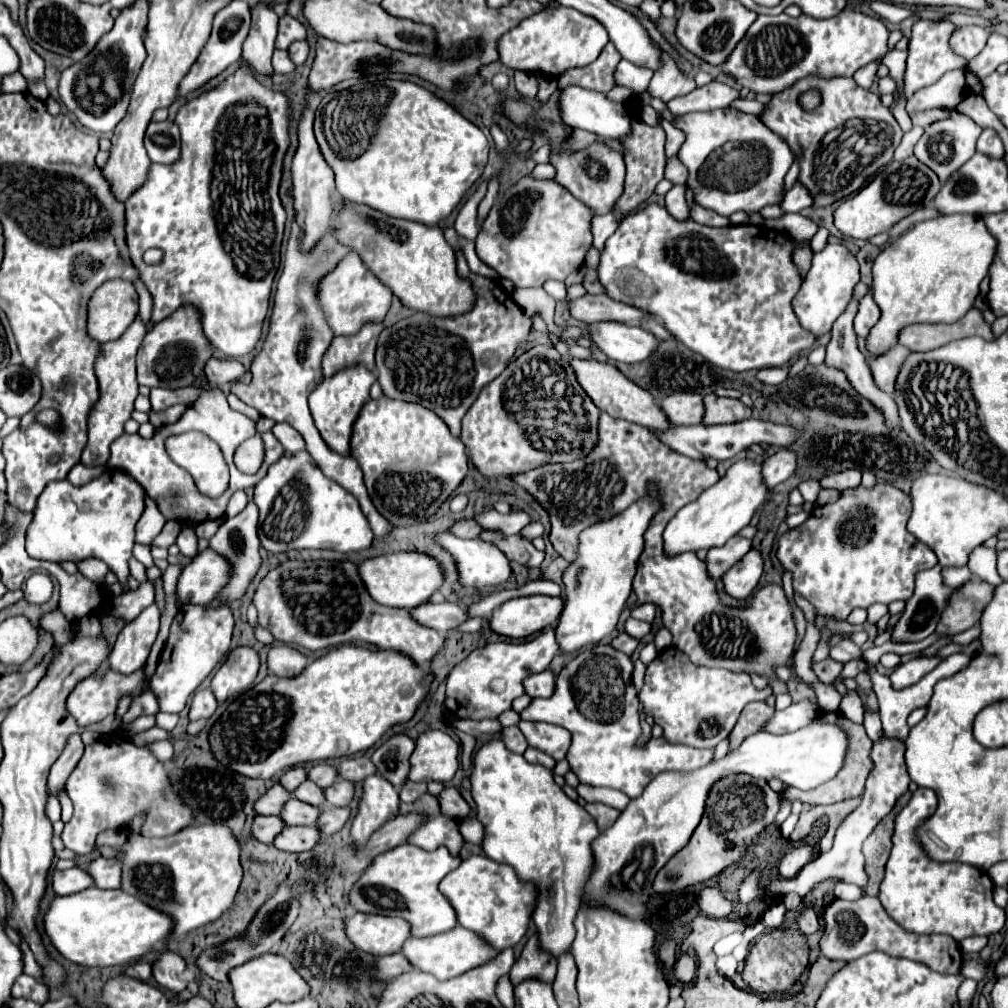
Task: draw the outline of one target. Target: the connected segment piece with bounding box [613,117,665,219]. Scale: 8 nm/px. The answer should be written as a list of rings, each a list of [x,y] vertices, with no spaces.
[[[641,119],[631,121],[633,131],[631,137],[621,139],[625,145],[625,165],[627,165],[627,177],[625,177],[625,191],[623,197],[619,197],[613,213],[617,219],[623,219],[623,213],[637,209],[643,205],[655,191],[657,183],[663,179],[665,173],[665,131],[663,129],[653,129],[645,125]]]

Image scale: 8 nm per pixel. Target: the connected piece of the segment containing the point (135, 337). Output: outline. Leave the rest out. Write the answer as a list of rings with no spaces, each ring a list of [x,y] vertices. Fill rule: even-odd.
[[[137,315],[135,321],[127,327],[127,331],[117,341],[99,345],[99,355],[95,361],[95,375],[99,379],[101,395],[89,415],[89,441],[81,455],[81,463],[85,467],[103,467],[107,463],[111,443],[125,433],[123,425],[131,417],[133,401],[139,395],[139,384],[135,379],[135,355],[137,355],[145,333],[147,333],[147,325]]]

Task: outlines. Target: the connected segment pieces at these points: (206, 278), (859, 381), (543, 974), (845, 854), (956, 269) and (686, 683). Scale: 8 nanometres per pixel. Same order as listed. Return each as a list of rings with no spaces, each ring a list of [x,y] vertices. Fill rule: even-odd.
[[[245,67],[237,69],[233,75],[229,75],[219,87],[199,95],[197,99],[185,103],[177,117],[175,123],[181,131],[181,157],[179,161],[167,165],[167,167],[151,167],[149,173],[149,181],[133,193],[133,197],[127,199],[125,203],[125,233],[127,233],[127,245],[129,245],[129,253],[133,259],[133,265],[139,269],[141,273],[141,281],[147,287],[147,291],[153,297],[153,311],[151,311],[151,323],[159,323],[165,317],[173,315],[177,309],[181,309],[183,305],[193,305],[199,313],[201,313],[201,327],[203,333],[209,341],[209,345],[221,353],[225,353],[227,357],[239,359],[247,353],[251,353],[261,337],[261,329],[263,329],[263,319],[267,317],[267,309],[269,309],[269,295],[271,295],[271,287],[273,287],[273,279],[279,267],[279,249],[281,249],[281,239],[283,239],[283,227],[285,227],[285,209],[279,201],[277,189],[279,189],[279,179],[281,179],[281,165],[283,165],[283,155],[289,147],[289,101],[283,93],[275,93],[263,85],[259,85],[251,71],[247,71]],[[151,247],[157,247],[163,251],[163,259],[157,265],[145,265],[143,263],[143,253]]]
[[[853,299],[847,309],[837,317],[837,321],[833,323],[833,329],[831,329],[831,341],[827,345],[827,357],[825,357],[825,363],[827,365],[833,365],[837,369],[841,369],[845,375],[847,375],[847,381],[851,383],[851,387],[863,397],[867,399],[875,409],[879,409],[879,413],[883,415],[885,419],[885,425],[889,429],[897,429],[899,427],[899,415],[897,415],[897,409],[895,409],[895,401],[891,399],[891,395],[875,389],[875,381],[871,377],[871,371],[869,371],[869,365],[867,365],[867,359],[861,355],[861,351],[857,349],[857,337],[855,337],[855,331],[853,331],[853,317],[857,313],[857,301]]]
[[[531,935],[531,939],[525,943],[521,957],[511,967],[511,983],[517,985],[521,979],[527,977],[539,977],[541,981],[553,981],[557,973],[557,959],[541,949],[539,935]]]
[[[883,735],[883,739],[873,741],[873,749],[871,749],[871,761],[873,761],[873,769],[867,777],[867,787],[863,793],[863,801],[861,805],[843,821],[843,825],[837,829],[835,833],[835,841],[829,853],[825,855],[817,855],[813,861],[809,861],[803,871],[799,871],[793,879],[775,879],[771,881],[765,891],[769,895],[785,895],[783,891],[795,891],[801,897],[805,897],[813,885],[825,881],[825,879],[837,879],[841,883],[855,883],[861,889],[867,885],[867,873],[863,869],[863,853],[861,853],[861,845],[867,839],[867,835],[875,829],[875,825],[893,809],[895,801],[907,791],[911,779],[909,773],[905,769],[905,743],[899,739],[889,739],[887,735]]]
[[[953,213],[953,215],[943,215],[937,219],[921,221],[907,233],[903,233],[897,241],[887,245],[877,259],[873,261],[873,283],[871,283],[871,293],[875,303],[881,309],[881,319],[877,325],[871,329],[867,337],[867,349],[871,355],[881,355],[891,345],[897,343],[897,333],[905,325],[911,323],[951,323],[957,321],[957,317],[963,317],[979,293],[979,283],[981,279],[989,273],[991,261],[995,259],[997,253],[997,239],[991,235],[991,231],[985,227],[983,217],[979,215],[969,215],[969,213]]]
[[[669,647],[659,651],[657,657],[647,665],[639,701],[643,703],[645,713],[651,715],[661,729],[665,729],[667,741],[685,743],[691,747],[715,747],[731,733],[741,709],[747,703],[755,699],[767,699],[771,693],[771,687],[761,691],[755,689],[747,673],[731,673],[727,669],[707,669],[693,665],[687,653]],[[711,719],[715,719],[719,727],[711,727]]]

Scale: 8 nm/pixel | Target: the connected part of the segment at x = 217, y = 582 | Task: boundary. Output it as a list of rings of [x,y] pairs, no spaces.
[[[207,547],[179,575],[177,593],[183,603],[213,603],[217,593],[227,587],[233,575],[233,565]]]

